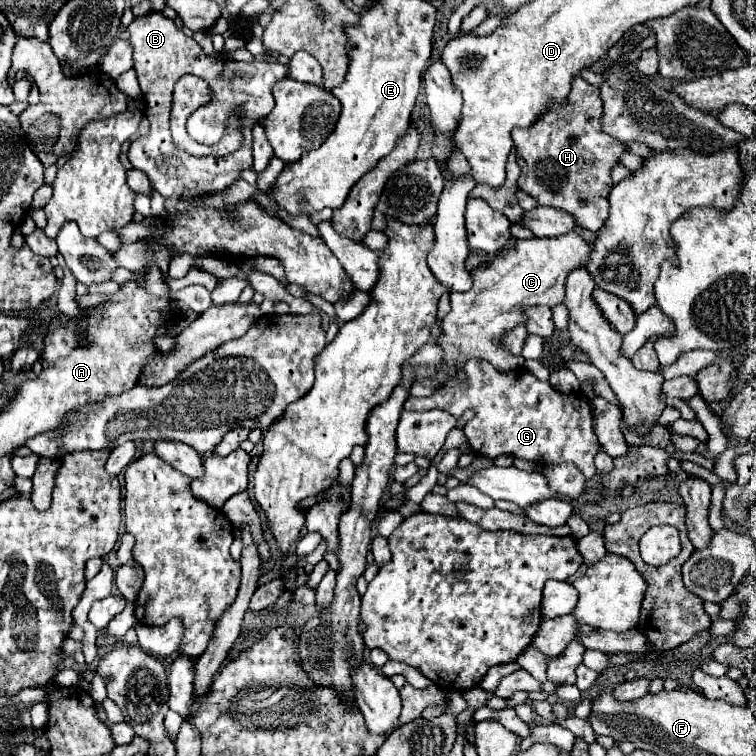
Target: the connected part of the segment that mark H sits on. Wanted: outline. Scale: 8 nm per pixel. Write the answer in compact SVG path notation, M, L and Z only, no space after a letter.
M576 77L566 103L558 111L542 115L528 129L512 131L518 165L522 169L518 187L542 207L558 207L572 213L577 225L590 231L598 231L608 218L610 173L626 153L626 145L602 131L602 111L600 89Z

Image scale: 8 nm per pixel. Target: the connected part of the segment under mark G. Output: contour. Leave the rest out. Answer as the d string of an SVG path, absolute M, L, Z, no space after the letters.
M478 359L468 361L464 371L466 371L466 377L468 377L464 383L450 381L450 385L446 385L442 391L432 393L430 397L408 399L404 403L404 409L406 411L442 409L442 411L448 411L454 417L460 417L460 413L464 413L466 409L474 409L476 415L474 415L472 421L466 421L464 435L468 437L468 443L472 445L476 455L490 457L490 459L496 459L498 455L512 455L512 457L518 457L518 459L526 459L526 461L534 461L534 463L546 463L546 465L574 463L584 473L586 479L596 475L594 457L600 453L600 443L594 435L592 409L590 409L590 401L588 401L586 395L582 395L580 391L562 393L562 391L552 389L552 385L548 381L540 381L528 371L502 373L496 367L492 367L490 363L478 361Z

